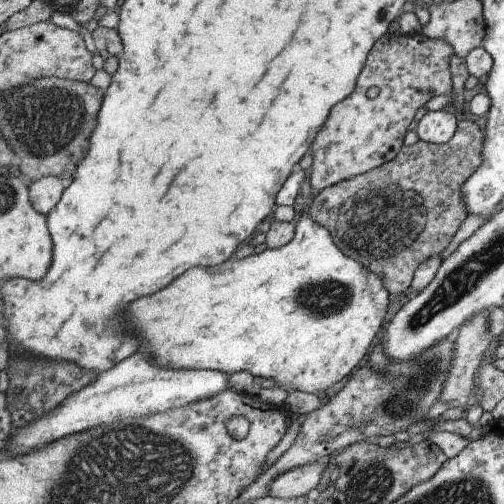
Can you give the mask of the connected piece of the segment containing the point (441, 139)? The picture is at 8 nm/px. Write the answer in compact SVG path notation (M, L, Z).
M427 111L417 122L415 132L419 141L440 145L453 136L457 123L453 112Z

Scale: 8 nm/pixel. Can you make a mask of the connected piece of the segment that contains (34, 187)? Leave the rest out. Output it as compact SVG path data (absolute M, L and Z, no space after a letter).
M41 177L33 181L28 186L28 197L31 206L43 216L57 204L61 192L63 192L63 182L60 177Z

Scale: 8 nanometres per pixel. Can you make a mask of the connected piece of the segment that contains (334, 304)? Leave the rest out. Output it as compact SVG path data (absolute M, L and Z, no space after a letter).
M305 207L301 211L299 220L294 223L294 235L289 242L277 248L266 247L263 251L249 254L247 258L241 258L241 260L229 258L223 264L213 266L213 268L193 268L193 270L181 274L179 278L175 278L169 286L165 286L165 290L159 290L157 294L151 294L151 296L145 296L143 300L133 302L133 306L129 306L125 318L133 318L133 328L135 328L135 334L139 336L139 350L143 354L147 354L147 361L151 362L155 367L189 370L209 369L221 371L226 375L245 370L253 377L273 380L274 386L285 387L283 390L288 393L300 390L301 392L310 392L324 397L327 388L331 388L341 378L345 378L355 368L355 365L359 364L359 360L366 356L369 352L367 349L371 346L375 334L379 332L379 328L385 326L383 316L385 316L389 298L388 293L382 282L381 274L378 277L375 273L369 272L361 263L347 258L333 244L328 229L314 223Z

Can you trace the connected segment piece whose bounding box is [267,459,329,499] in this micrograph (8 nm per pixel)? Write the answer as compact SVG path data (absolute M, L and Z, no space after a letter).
M325 459L286 470L268 482L267 495L278 499L303 497L305 494L312 495L323 468L329 470L327 466L329 462Z

